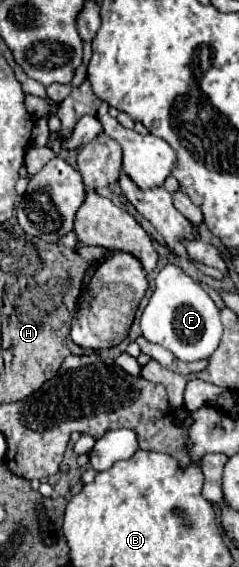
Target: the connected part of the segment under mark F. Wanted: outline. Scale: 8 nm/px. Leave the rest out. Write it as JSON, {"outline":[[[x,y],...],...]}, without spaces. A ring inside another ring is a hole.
{"outline":[[[166,263],[156,279],[154,291],[142,311],[140,329],[146,341],[170,349],[180,361],[210,359],[222,337],[222,321],[218,307],[198,281],[182,271],[178,263]]]}

